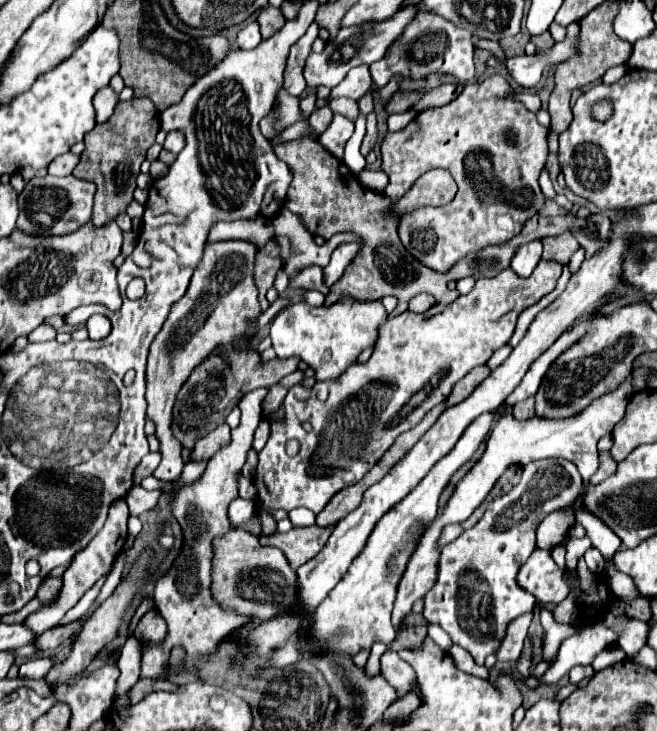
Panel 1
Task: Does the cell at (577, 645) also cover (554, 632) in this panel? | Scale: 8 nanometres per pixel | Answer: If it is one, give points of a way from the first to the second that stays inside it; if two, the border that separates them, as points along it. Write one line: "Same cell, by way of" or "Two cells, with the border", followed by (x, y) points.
Two cells, with the border (551, 663), (556, 661), (556, 656), (558, 656), (559, 654), (559, 647), (561, 646), (561, 643), (565, 639), (572, 637), (576, 633), (576, 631)

